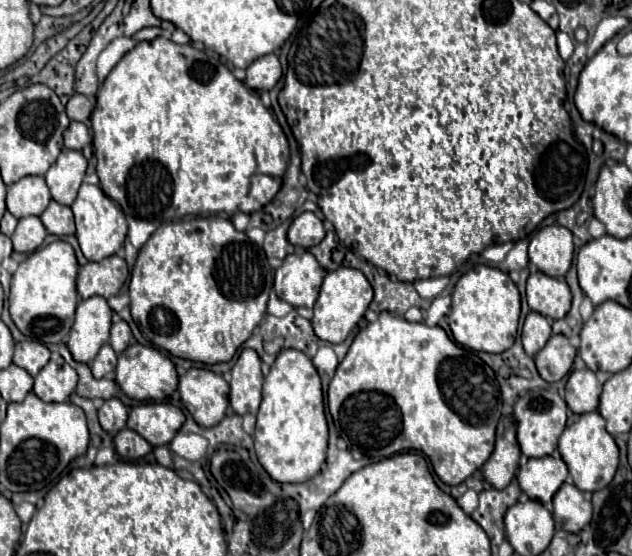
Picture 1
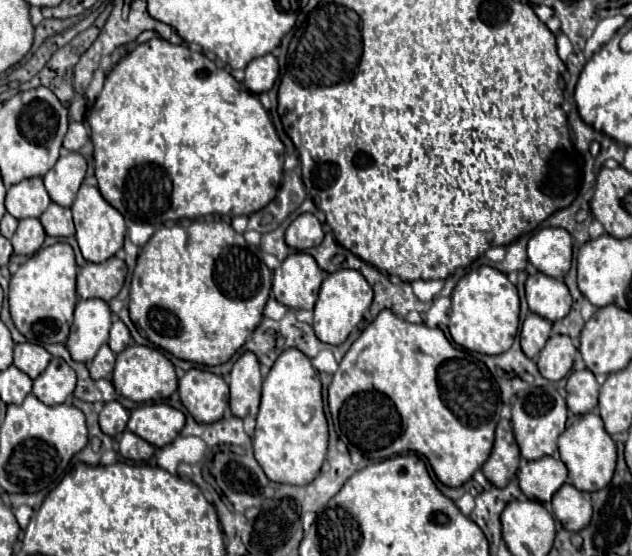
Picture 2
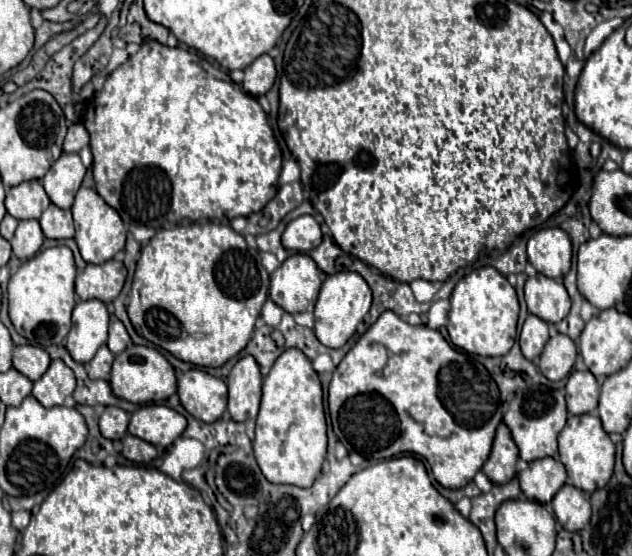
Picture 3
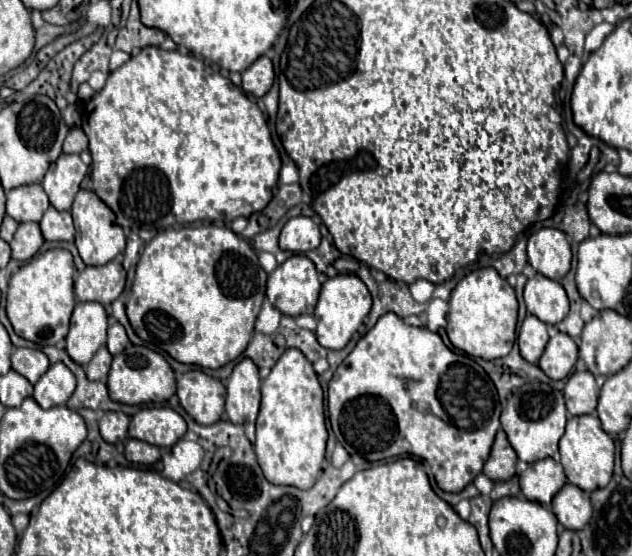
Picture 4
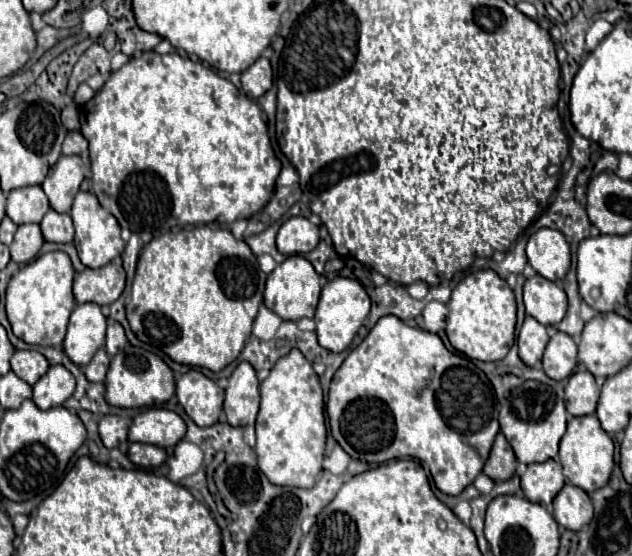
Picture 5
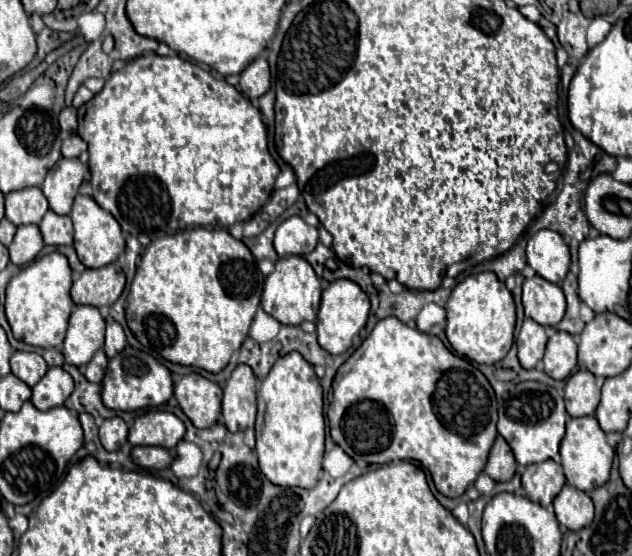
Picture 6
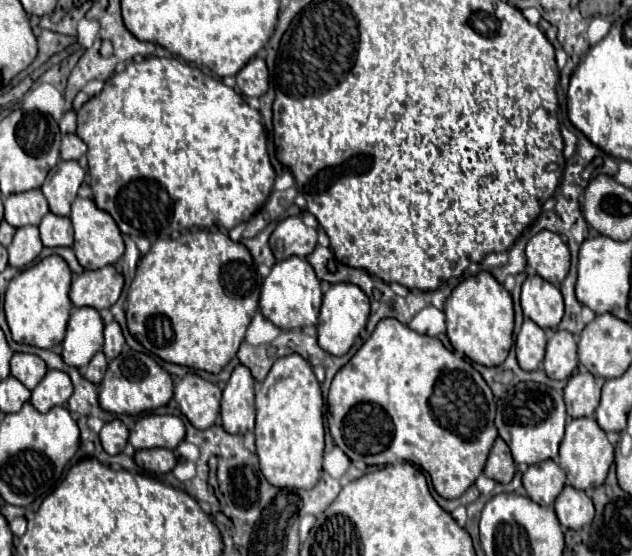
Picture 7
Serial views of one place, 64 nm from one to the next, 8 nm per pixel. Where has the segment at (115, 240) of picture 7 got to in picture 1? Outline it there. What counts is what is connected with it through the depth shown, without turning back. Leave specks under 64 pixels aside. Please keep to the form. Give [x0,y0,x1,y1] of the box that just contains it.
[72,184,128,262]

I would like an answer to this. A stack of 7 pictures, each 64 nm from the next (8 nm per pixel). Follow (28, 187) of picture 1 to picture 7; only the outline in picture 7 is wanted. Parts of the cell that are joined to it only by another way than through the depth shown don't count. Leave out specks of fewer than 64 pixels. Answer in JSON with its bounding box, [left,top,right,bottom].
[4,190,48,228]

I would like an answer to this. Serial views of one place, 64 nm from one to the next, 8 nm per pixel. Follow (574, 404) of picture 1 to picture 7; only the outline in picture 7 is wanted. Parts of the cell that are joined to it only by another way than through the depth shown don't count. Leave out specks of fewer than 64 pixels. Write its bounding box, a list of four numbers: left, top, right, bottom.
[564,372,602,418]

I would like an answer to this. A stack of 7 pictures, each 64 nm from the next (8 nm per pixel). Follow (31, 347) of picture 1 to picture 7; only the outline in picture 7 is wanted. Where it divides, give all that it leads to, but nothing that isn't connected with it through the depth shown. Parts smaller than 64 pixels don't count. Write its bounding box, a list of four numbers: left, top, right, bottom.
[10,352,48,388]

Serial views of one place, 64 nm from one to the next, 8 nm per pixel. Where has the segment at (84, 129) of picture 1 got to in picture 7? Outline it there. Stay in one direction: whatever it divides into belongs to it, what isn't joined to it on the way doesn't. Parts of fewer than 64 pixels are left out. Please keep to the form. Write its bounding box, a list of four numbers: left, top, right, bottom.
[60,134,86,160]

